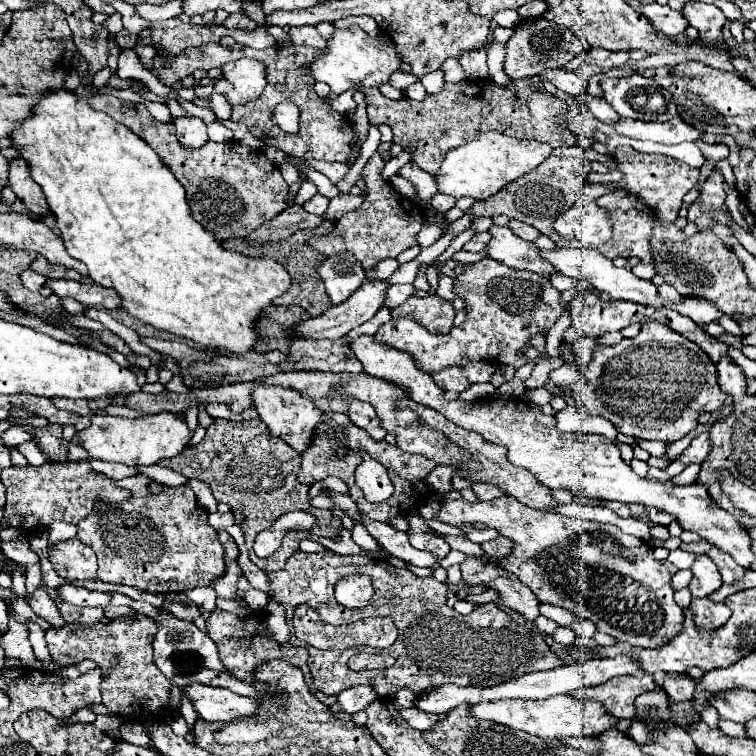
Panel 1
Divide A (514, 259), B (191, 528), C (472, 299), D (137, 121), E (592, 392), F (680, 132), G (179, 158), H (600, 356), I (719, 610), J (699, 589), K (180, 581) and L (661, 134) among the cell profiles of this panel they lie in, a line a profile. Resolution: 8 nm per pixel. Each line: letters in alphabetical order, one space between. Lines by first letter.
A
B K
C
D G
E H
F L
I
J

